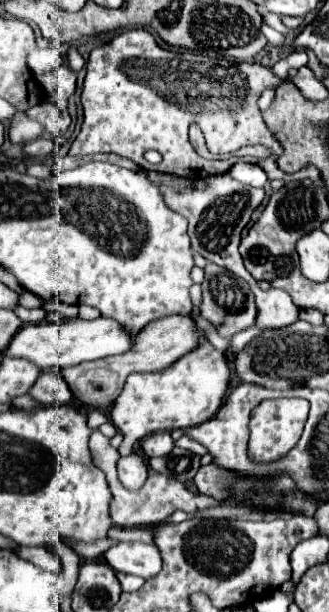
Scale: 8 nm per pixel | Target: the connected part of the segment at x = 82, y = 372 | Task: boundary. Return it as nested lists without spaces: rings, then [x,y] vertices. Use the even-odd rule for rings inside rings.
[[[178,314],[166,316],[162,320],[150,322],[146,328],[142,328],[136,336],[134,348],[126,354],[110,356],[110,358],[102,358],[102,360],[94,360],[94,362],[82,362],[72,368],[62,368],[62,370],[56,368],[52,372],[62,376],[68,382],[74,396],[78,400],[82,400],[84,404],[94,406],[94,408],[108,408],[114,404],[114,398],[118,398],[118,394],[122,392],[126,376],[134,374],[134,372],[164,370],[166,366],[170,366],[178,358],[182,358],[182,354],[190,354],[190,350],[196,350],[204,340],[206,340],[206,330],[200,330],[194,318],[178,316]]]

